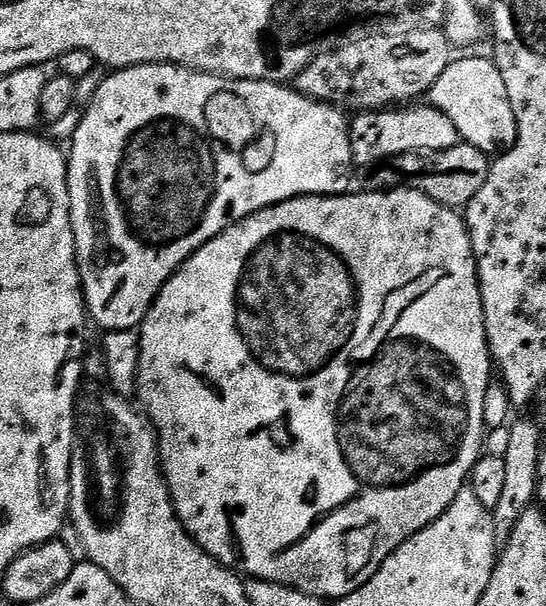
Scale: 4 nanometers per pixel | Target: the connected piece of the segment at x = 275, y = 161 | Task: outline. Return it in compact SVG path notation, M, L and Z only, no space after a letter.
M145 64L143 66L125 66L117 69L100 87L96 90L96 95L92 98L92 103L88 106L88 111L80 118L80 123L76 126L76 131L72 134L72 154L67 155L68 160L68 191L70 192L70 220L72 221L72 231L76 241L76 263L80 269L80 285L84 287L84 305L87 313L101 326L101 331L109 330L136 330L143 323L144 317L150 312L150 308L156 302L156 297L160 295L160 290L172 277L176 275L177 270L184 265L191 254L198 252L210 240L214 240L229 226L241 222L243 218L249 218L251 214L256 214L260 210L265 210L267 206L277 206L280 202L288 202L291 198L301 196L339 196L349 189L352 178L344 174L347 166L353 165L352 149L348 139L349 119L345 111L329 106L326 102L317 102L314 98L308 98L301 94L295 88L289 88L287 85L279 82L249 82L239 78L221 78L218 74L205 74L199 70L190 70L187 66L177 66L175 64Z

